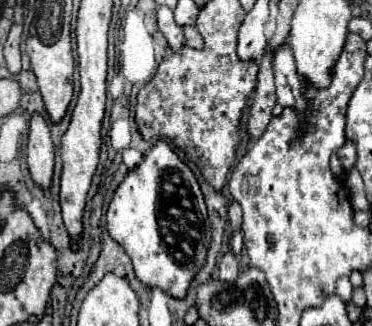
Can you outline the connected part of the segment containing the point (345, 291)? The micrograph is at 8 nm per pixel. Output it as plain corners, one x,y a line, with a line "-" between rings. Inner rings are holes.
341,277
337,281
337,295
343,299
343,301
351,301
351,291
353,291
353,285
349,281
349,277

